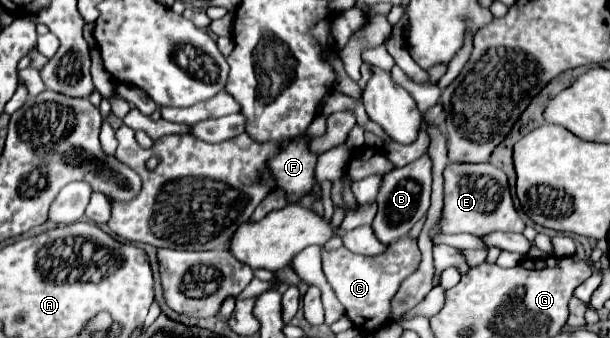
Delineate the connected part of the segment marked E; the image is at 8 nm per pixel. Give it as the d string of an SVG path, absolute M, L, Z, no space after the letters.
M449 162L443 170L443 176L445 176L445 210L441 218L441 234L469 232L473 236L483 236L493 230L523 232L525 222L515 212L509 182L501 168L489 162L479 164Z

